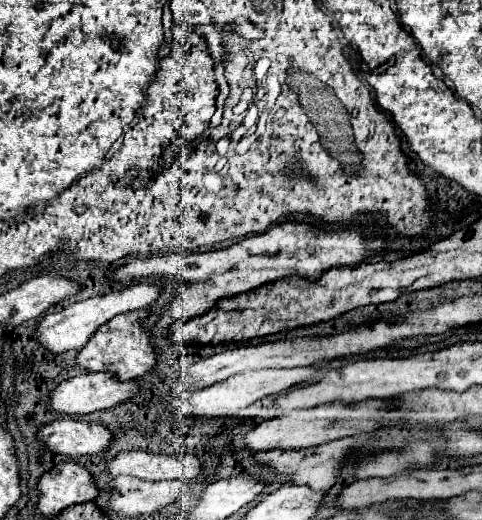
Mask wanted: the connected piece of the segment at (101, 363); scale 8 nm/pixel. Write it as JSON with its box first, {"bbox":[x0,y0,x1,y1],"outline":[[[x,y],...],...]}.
{"bbox":[76,309,156,381],"outline":[[[148,309],[142,311],[130,311],[124,315],[112,317],[112,321],[100,325],[100,329],[88,339],[88,343],[78,349],[76,355],[76,365],[86,369],[86,371],[110,371],[116,373],[118,381],[130,381],[134,377],[144,375],[154,363],[156,363],[156,353],[148,343],[148,335],[144,333],[140,321],[146,317]]]}

